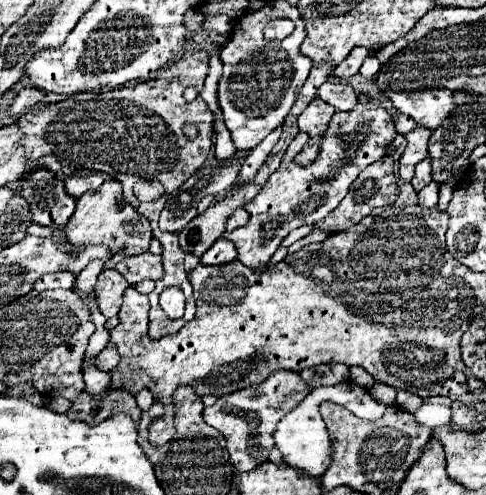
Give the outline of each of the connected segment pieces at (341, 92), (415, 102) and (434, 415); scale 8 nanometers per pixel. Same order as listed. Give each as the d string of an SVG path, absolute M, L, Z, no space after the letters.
M325 82L319 92L317 92L319 98L323 98L325 102L333 104L335 108L347 112L351 110L355 104L357 104L357 96L355 96L355 90L349 86L349 84L335 84L335 82Z
M383 90L383 96L391 100L393 108L413 118L417 124L437 128L455 108L451 90Z
M423 404L415 410L415 420L419 424L429 426L429 428L449 424L451 422L451 408L441 406L441 404Z

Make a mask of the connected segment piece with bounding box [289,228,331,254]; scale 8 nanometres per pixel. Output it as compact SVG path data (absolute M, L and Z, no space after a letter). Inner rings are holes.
M315 228L309 236L305 236L305 238L297 240L295 244L291 244L291 246L289 246L289 254L297 252L299 248L303 248L303 246L307 246L307 244L313 244L313 242L323 242L323 240L327 240L327 236L331 236L331 232L321 232L321 230L317 230L317 228Z

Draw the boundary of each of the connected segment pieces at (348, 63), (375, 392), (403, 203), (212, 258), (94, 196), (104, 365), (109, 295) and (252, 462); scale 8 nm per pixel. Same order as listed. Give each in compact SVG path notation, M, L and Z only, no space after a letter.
M353 48L351 54L349 54L337 68L333 68L333 76L345 80L345 78L357 74L359 68L361 68L361 64L363 64L363 60L365 60L367 56L369 56L369 50L367 50L367 48Z
M375 382L373 384L373 388L369 390L369 394L375 398L375 400L379 400L379 402L383 402L383 404L389 404L389 406L393 406L395 404L395 388L387 388L385 384L381 384L381 382Z
M398 179L398 185L400 188L399 196L394 204L394 207L406 207L418 204L418 193L414 190L411 183L403 182Z
M219 238L219 240L201 256L201 264L205 264L205 266L219 266L219 264L233 262L235 258L237 258L235 246L233 246L229 240Z
M109 178L103 182L103 186L95 192L85 192L79 200L77 200L77 208L73 212L73 216L69 218L69 222L65 224L65 236L71 244L75 246L99 246L103 244L107 250L111 250L113 254L123 254L123 256L135 256L135 254L143 254L149 250L149 242L151 242L151 226L149 220L145 216L141 216L133 206L129 206L121 194L121 182L115 178Z
M105 346L97 356L97 368L105 370L105 372L111 370L113 366L117 366L117 362L119 362L119 354L115 352L115 346Z
M103 270L97 278L95 290L97 290L97 300L103 316L113 318L121 310L121 296L127 288L127 280L117 270Z
M293 370L273 372L267 380L257 386L237 390L233 394L221 396L213 406L203 410L203 420L217 428L225 440L231 454L231 464L235 472L251 472L269 460L269 452L275 446L273 432L277 422L311 392L311 386L301 380Z

